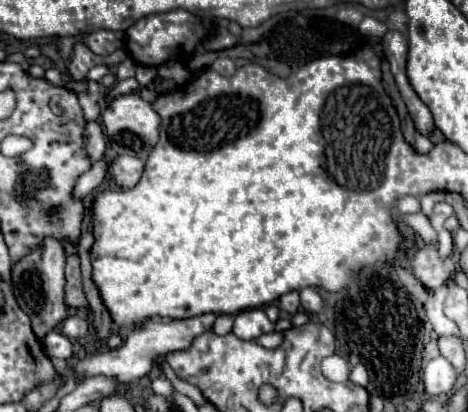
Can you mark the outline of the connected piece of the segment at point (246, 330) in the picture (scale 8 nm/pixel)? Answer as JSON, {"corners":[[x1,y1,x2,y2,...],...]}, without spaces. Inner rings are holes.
{"corners":[[242,310,234,316,234,328,232,332,242,340,254,340,262,334,268,334,274,330,274,324,268,320,264,310]]}

